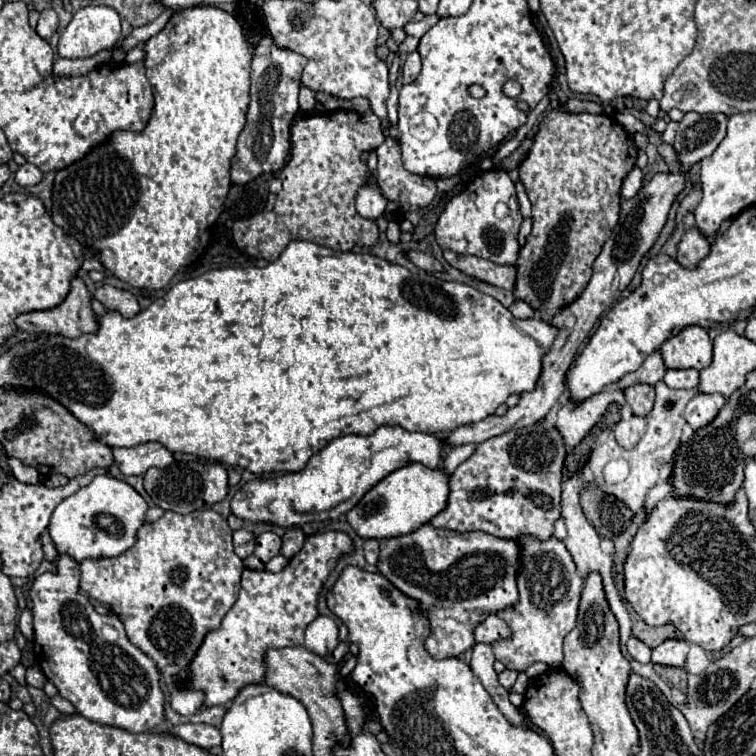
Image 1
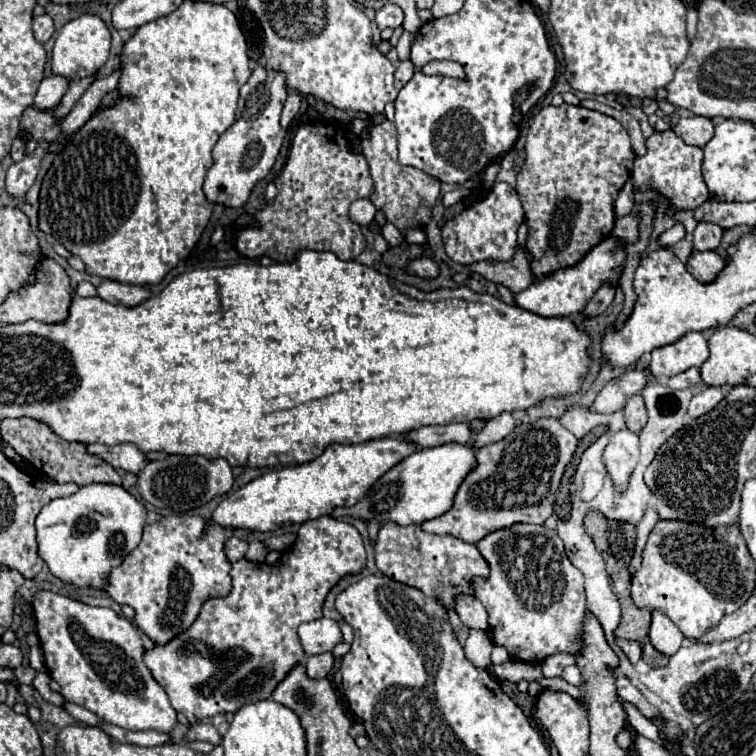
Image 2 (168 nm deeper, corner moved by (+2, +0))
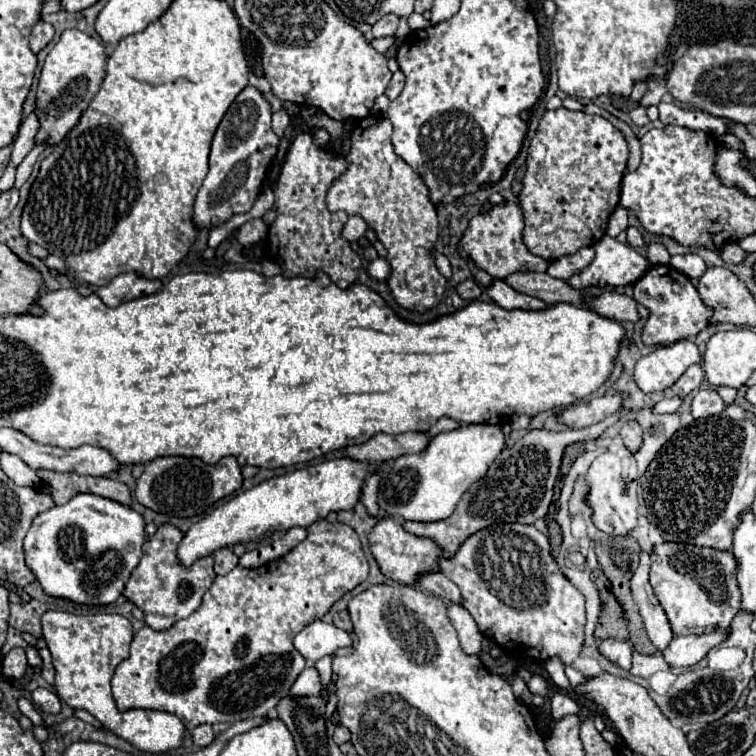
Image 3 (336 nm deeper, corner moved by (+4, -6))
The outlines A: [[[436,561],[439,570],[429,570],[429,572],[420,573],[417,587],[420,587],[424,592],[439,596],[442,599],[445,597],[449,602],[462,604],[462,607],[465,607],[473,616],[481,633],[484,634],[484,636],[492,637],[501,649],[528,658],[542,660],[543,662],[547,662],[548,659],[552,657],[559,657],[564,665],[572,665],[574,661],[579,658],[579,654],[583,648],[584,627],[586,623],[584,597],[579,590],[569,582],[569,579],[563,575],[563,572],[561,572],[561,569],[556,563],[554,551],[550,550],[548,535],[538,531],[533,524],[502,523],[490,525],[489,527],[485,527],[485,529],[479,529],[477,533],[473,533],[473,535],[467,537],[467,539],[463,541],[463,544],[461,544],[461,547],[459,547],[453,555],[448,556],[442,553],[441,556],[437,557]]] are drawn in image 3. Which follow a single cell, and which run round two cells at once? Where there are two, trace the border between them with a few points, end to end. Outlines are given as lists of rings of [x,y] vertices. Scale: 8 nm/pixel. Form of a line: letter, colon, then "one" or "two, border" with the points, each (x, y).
A: two, border (439, 570), (456, 586), (462, 603)

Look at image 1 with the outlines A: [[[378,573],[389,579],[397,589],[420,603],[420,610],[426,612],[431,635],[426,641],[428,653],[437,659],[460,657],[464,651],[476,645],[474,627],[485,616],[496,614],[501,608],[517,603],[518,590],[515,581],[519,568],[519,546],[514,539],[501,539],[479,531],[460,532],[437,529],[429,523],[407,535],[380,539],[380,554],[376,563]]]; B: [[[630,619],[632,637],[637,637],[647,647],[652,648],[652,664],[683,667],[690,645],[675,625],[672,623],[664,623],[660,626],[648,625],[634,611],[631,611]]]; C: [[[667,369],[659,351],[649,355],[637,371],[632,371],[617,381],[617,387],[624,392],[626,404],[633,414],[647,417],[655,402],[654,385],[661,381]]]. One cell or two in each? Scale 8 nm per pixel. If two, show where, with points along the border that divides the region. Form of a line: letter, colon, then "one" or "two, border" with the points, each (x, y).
A: one
B: two, border (683, 639), (665, 638), (652, 648)
C: two, border (652, 386), (639, 382), (628, 386), (624, 391)

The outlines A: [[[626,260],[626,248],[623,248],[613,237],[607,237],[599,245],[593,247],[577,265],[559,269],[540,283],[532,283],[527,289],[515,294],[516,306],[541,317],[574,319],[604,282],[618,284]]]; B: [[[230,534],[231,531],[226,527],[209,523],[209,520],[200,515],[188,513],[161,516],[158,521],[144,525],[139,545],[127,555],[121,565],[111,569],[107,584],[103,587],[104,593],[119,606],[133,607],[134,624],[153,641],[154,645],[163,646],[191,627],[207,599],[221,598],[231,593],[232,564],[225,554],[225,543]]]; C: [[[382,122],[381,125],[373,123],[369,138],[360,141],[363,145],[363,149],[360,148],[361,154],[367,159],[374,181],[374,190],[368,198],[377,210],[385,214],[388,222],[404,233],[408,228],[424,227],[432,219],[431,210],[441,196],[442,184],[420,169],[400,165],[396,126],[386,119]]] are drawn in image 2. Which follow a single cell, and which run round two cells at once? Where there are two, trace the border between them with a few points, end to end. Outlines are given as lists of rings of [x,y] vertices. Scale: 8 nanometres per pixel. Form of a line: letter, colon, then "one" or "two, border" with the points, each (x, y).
A: one
B: one
C: one

